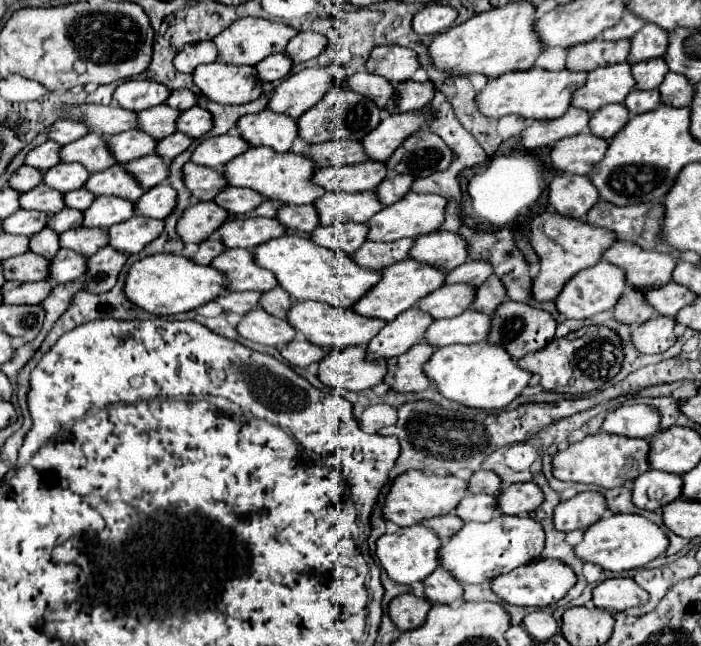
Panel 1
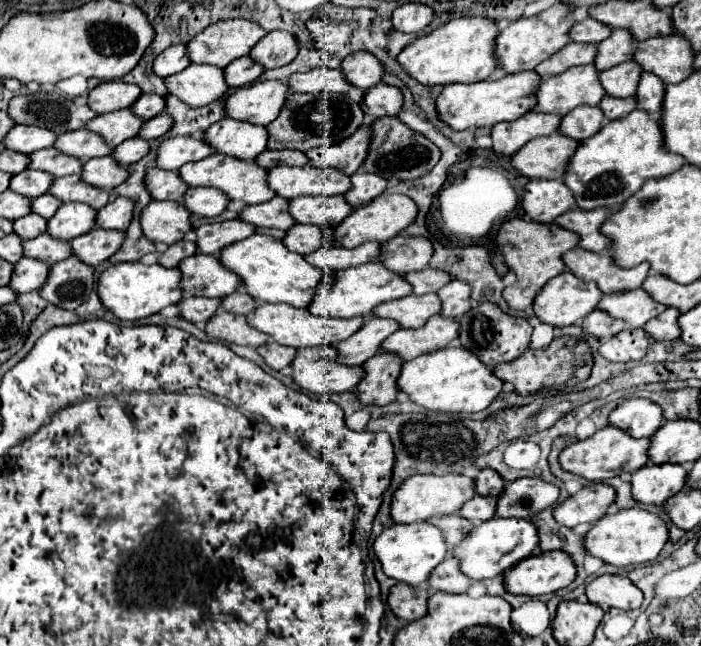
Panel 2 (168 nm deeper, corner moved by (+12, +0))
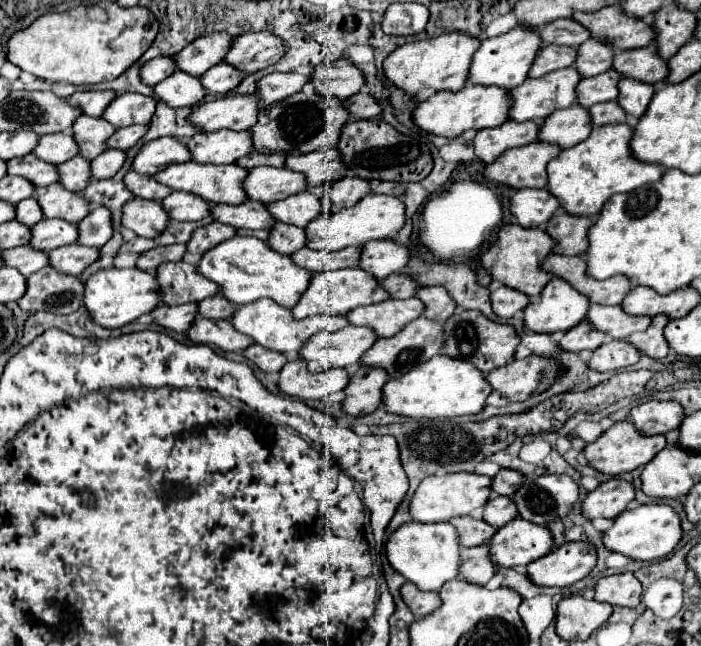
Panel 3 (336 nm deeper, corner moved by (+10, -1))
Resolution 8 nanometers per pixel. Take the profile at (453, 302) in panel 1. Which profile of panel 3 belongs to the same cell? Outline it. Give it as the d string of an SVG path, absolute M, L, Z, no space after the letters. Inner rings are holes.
M418 297L410 299L386 299L384 303L354 309L346 319L352 325L372 327L380 337L394 337L410 321L418 319L424 313L424 303Z

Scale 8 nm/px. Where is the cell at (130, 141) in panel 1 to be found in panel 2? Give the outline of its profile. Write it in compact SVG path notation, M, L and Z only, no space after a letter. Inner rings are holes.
M82 128L60 134L56 138L54 148L60 150L62 154L78 158L78 160L108 156L112 152L112 148L100 136L94 136L94 132L88 132L88 130L82 130Z

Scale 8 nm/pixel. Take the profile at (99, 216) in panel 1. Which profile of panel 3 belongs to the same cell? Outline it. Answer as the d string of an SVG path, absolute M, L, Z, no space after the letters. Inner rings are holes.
M42 219L32 227L30 247L40 251L52 251L62 245L78 241L78 225L66 219Z

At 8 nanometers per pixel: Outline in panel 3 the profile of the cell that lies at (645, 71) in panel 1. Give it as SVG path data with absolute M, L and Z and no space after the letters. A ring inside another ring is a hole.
M614 69L600 73L590 79L582 79L578 83L578 103L584 107L590 107L594 103L602 101L614 101L618 97L618 81L622 75Z

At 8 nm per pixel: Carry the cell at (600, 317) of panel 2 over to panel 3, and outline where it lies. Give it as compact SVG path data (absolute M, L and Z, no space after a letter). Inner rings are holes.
M582 321L560 339L560 345L566 351L584 351L584 349L598 349L606 339L608 339L606 333L592 329L588 321Z

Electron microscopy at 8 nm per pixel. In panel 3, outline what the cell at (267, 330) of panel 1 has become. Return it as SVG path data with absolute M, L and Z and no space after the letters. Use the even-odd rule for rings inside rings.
M198 317L190 331L188 337L194 343L206 343L206 345L216 345L224 351L240 351L246 349L250 343L254 343L250 337L238 333L234 329L234 325L226 319L206 319L206 317Z

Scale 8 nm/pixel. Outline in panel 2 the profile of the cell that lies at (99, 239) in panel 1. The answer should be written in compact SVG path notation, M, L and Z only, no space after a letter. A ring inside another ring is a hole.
M40 234L38 238L24 242L24 256L42 260L46 264L56 264L70 256L70 244L48 234Z

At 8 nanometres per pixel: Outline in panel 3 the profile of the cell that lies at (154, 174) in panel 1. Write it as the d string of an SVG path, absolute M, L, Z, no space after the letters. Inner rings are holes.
M74 157L72 161L66 161L58 165L58 171L62 173L62 185L70 191L84 191L92 183L92 171L90 161L84 157Z

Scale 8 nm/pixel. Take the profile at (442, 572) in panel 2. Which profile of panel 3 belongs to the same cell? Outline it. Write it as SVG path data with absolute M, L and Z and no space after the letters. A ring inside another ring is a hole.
M486 545L460 549L460 569L458 569L460 579L474 583L474 585L486 585L494 573L496 569L492 561L488 559Z

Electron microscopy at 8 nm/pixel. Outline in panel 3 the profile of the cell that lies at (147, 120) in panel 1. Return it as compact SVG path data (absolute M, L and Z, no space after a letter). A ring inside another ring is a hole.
M88 115L78 117L78 121L74 121L72 129L74 129L74 139L80 147L80 155L90 161L108 149L106 141L116 131L116 127L112 123L108 123L104 119L88 117Z

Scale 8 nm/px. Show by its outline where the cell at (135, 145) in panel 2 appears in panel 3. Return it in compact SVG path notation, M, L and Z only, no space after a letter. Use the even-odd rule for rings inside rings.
M106 149L106 153L98 155L92 161L92 177L94 179L108 179L120 171L126 161L126 151L122 149Z

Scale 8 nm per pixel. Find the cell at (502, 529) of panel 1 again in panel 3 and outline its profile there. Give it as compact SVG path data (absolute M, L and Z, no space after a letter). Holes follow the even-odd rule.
M522 517L500 527L486 545L490 549L490 559L498 569L528 565L554 547L546 527L522 521Z

